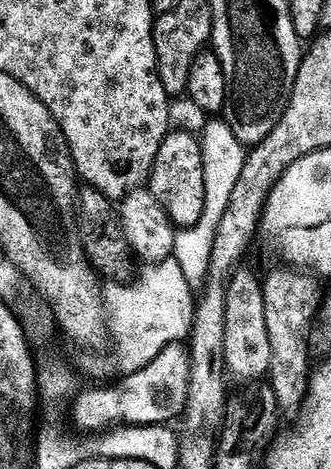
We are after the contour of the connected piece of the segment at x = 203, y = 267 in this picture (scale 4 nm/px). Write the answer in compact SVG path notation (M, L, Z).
M212 118L204 128L200 143L204 162L204 213L196 226L183 229L175 235L173 258L180 266L183 276L194 292L205 289L205 279L210 270L212 248L215 246L216 232L220 221L231 202L232 192L236 188L243 166L246 165L248 152L226 123L225 119Z

